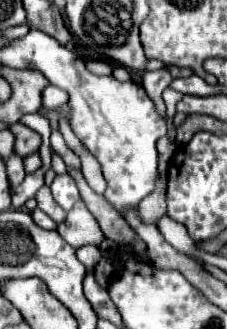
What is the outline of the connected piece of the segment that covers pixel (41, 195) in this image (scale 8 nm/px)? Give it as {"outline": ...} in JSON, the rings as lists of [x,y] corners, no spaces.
{"outline":[[[43,186],[43,188],[37,192],[35,200],[37,200],[37,208],[41,208],[47,216],[51,216],[57,224],[59,224],[59,222],[63,222],[65,212],[63,212],[63,210],[61,210],[61,206],[53,200],[49,186]]]}

